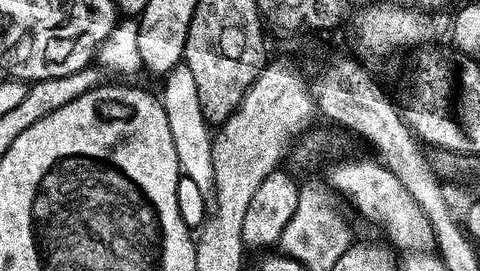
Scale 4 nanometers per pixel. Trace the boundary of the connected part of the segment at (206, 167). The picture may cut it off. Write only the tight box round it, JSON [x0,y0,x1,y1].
[161,65,215,193]

